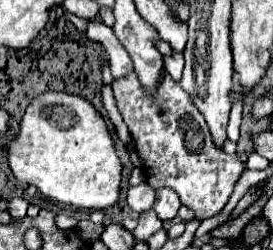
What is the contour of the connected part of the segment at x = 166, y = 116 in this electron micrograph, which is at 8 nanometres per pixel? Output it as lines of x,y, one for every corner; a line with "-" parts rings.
130,72
128,76
114,80
112,90
114,90
114,98
116,98
116,108
120,110
124,122
130,130
130,136
134,138
136,152
144,160
146,184
150,184
150,188
154,188
154,190
164,188
164,186
172,188
180,196
180,202
196,212
198,220
216,216
226,206
226,202
234,190
234,184
238,182
240,174
244,172
244,164
238,160
238,156
226,154
214,146
214,142
210,140
210,130
206,128
206,122
202,120
202,114
198,112
198,108
194,108
190,94
186,90
182,90
182,86
176,80
172,80
170,74
166,74
166,72
162,76
162,82
156,88
156,94
150,94
144,90
136,72

